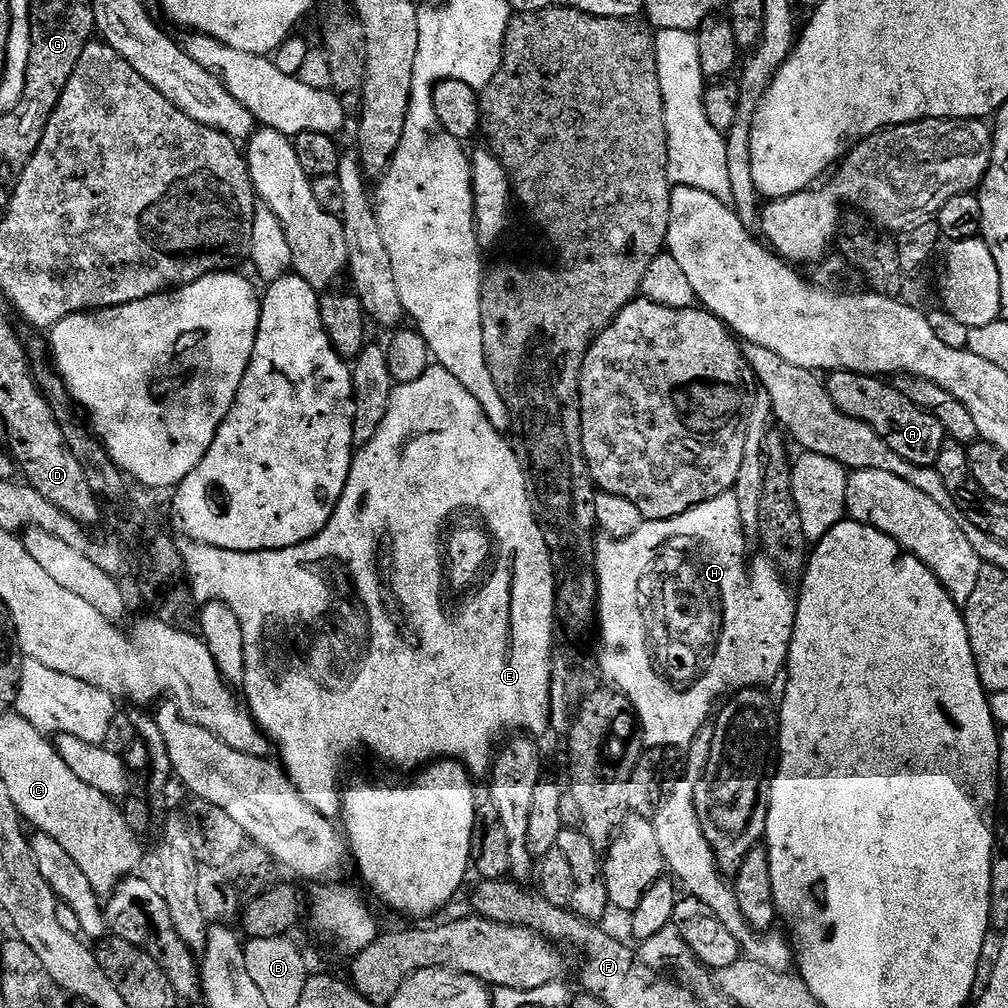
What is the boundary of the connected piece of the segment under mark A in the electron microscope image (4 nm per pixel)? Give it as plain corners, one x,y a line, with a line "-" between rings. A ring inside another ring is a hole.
829,372
826,376
826,387
834,406
842,414
846,414
855,420
866,422
898,454
898,458
906,458
914,466
923,468
935,468
938,462
938,454
942,450
944,441
944,427
934,414
914,406
906,394
902,394
887,379
876,374
866,372

